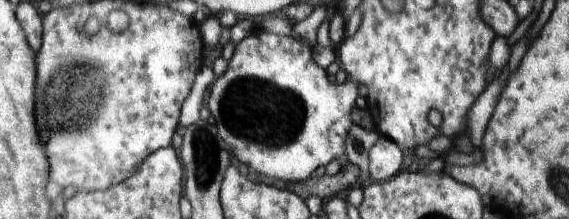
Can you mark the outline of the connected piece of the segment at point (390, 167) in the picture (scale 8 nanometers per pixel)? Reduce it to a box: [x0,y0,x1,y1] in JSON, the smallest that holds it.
[368,135,403,182]

